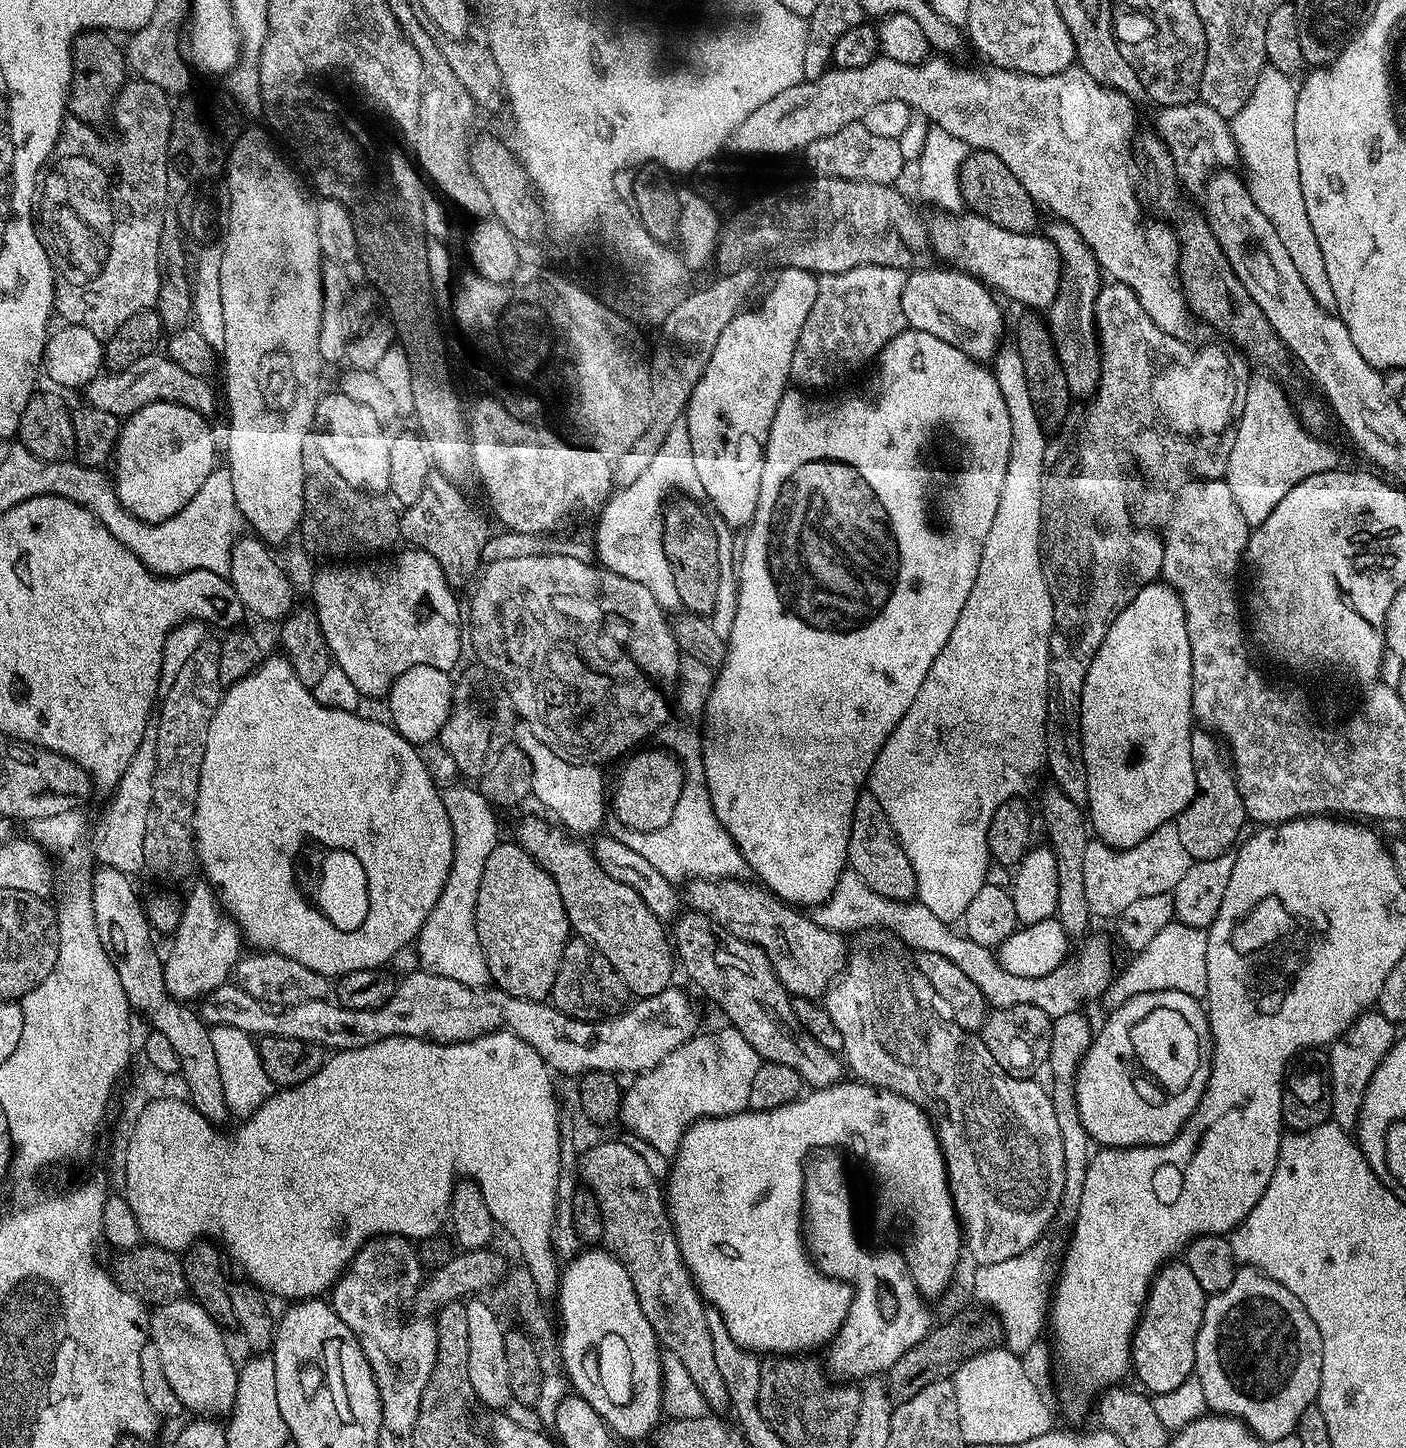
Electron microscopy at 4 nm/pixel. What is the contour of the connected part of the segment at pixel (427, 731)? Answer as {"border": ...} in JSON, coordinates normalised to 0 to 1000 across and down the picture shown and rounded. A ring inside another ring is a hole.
{"border":[[[294,460],[289,463],[279,472],[279,475],[275,479],[277,499],[286,510],[289,510],[297,515],[302,515],[311,510],[315,502],[317,501],[319,494],[321,492],[323,470],[314,461],[309,460]]]}

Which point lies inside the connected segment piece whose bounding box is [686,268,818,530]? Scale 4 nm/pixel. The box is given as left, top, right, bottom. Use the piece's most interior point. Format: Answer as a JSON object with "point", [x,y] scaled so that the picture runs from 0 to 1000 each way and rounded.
{"point":[518,287]}

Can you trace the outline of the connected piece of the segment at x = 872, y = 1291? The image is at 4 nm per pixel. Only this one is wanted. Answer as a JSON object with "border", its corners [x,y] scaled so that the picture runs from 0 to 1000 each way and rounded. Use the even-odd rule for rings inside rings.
{"border":[[[615,881],[611,890],[606,893],[597,919],[590,929],[592,934],[589,936],[588,944],[590,948],[592,944],[592,949],[598,950],[598,954],[612,954],[631,948],[632,945],[650,930],[651,923],[661,919],[661,906],[655,905],[651,894],[644,887],[638,886],[635,892],[629,892],[629,890],[630,885],[627,883],[617,884],[617,881]]]}

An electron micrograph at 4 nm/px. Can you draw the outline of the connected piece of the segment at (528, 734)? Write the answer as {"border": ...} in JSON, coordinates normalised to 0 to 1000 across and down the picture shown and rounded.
{"border":[[[372,499],[368,499],[366,503],[366,513],[374,521],[374,523],[377,523],[377,529],[380,532],[380,540],[378,541],[378,550],[384,552],[394,563],[396,564],[398,568],[402,573],[408,576],[415,576],[413,575],[421,575],[424,576],[430,571],[431,563],[430,564],[430,558],[431,561],[431,547],[430,550],[430,536],[426,530],[423,528],[406,528],[404,525],[400,524],[396,519],[391,518],[391,515],[388,515],[388,512],[385,510],[383,510],[383,507],[380,507],[380,504],[377,504],[377,501]]]}

